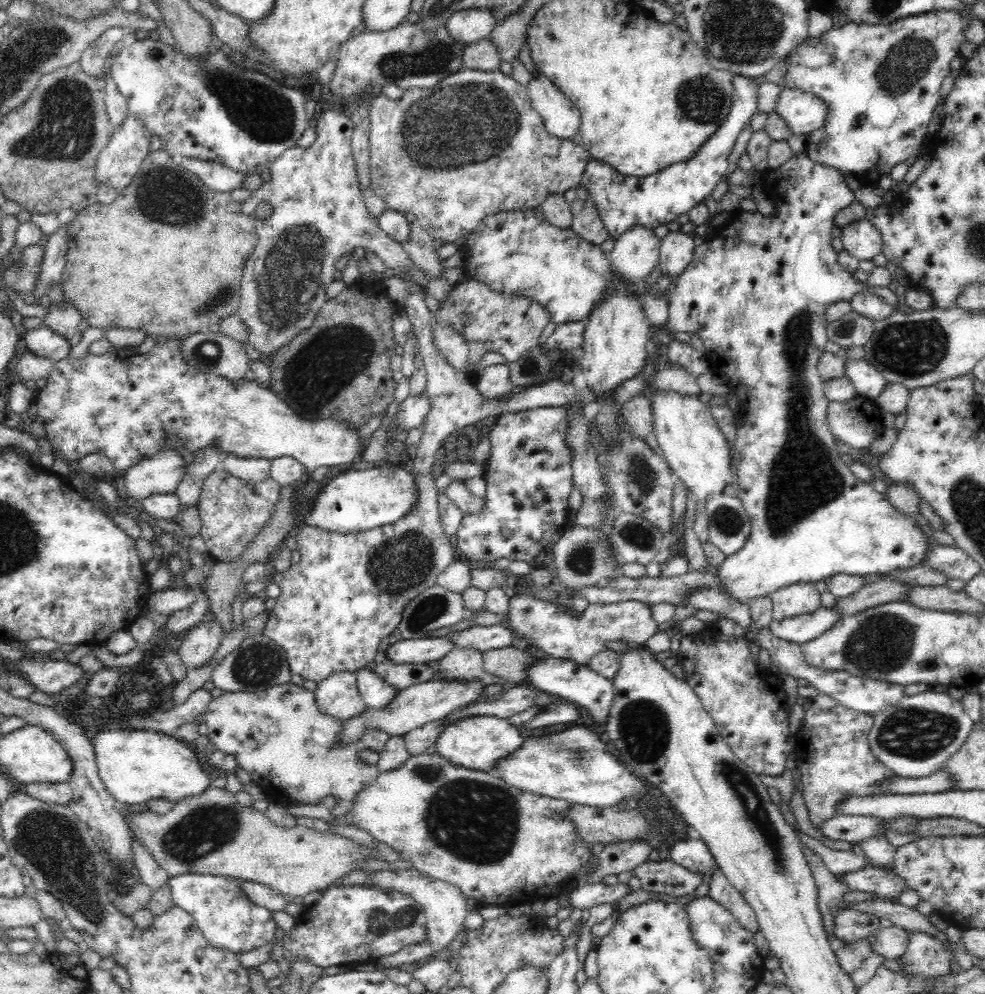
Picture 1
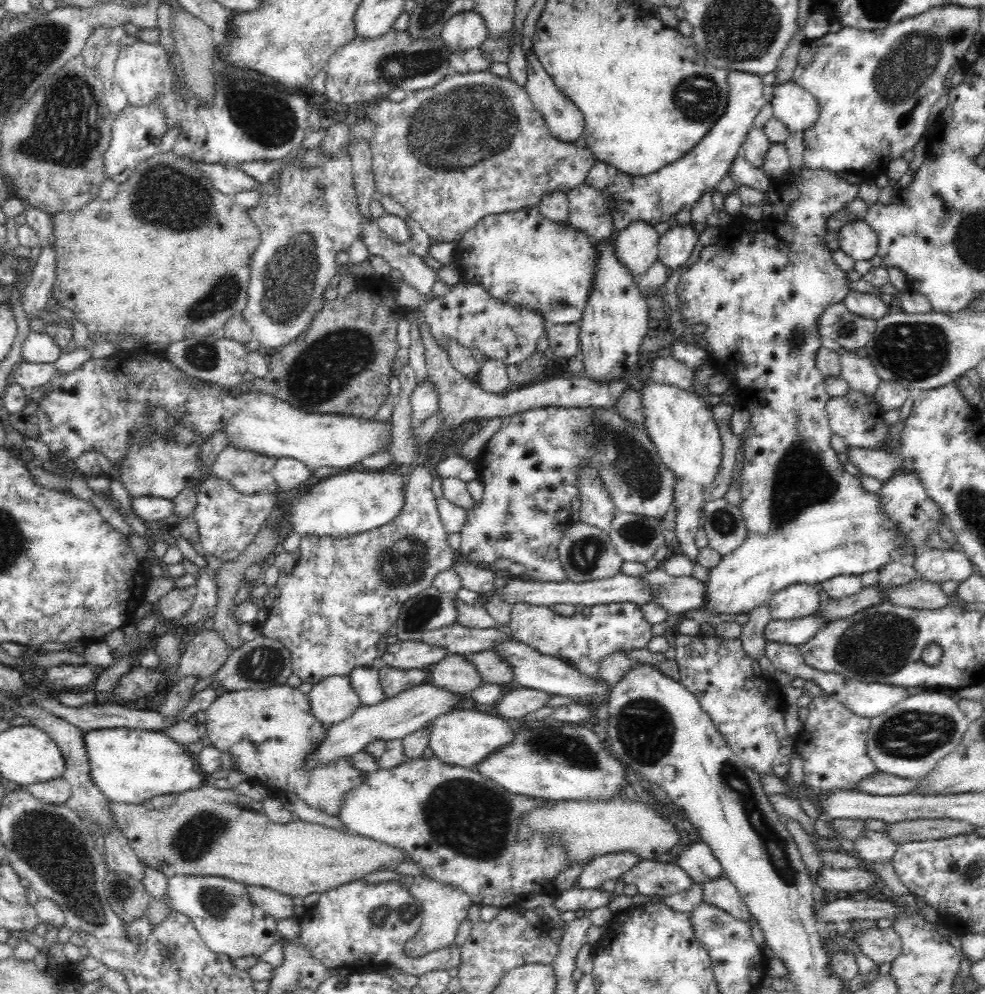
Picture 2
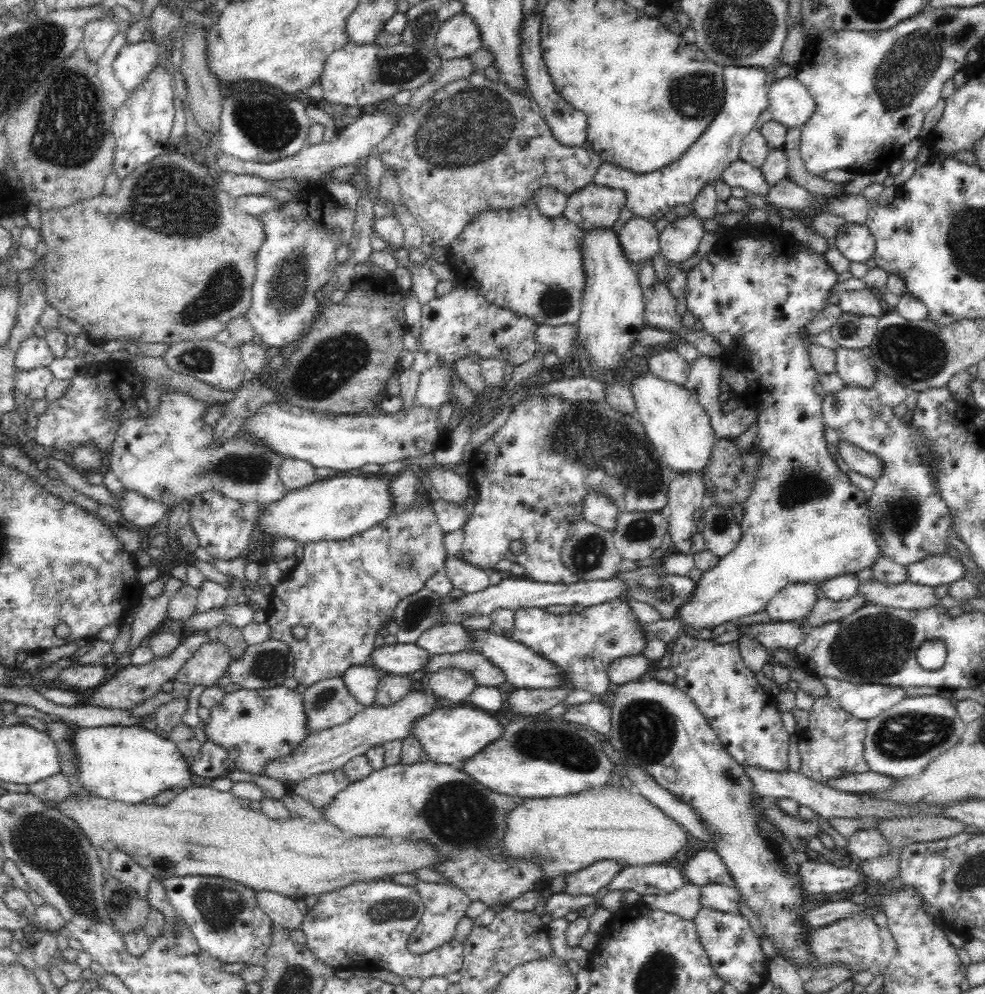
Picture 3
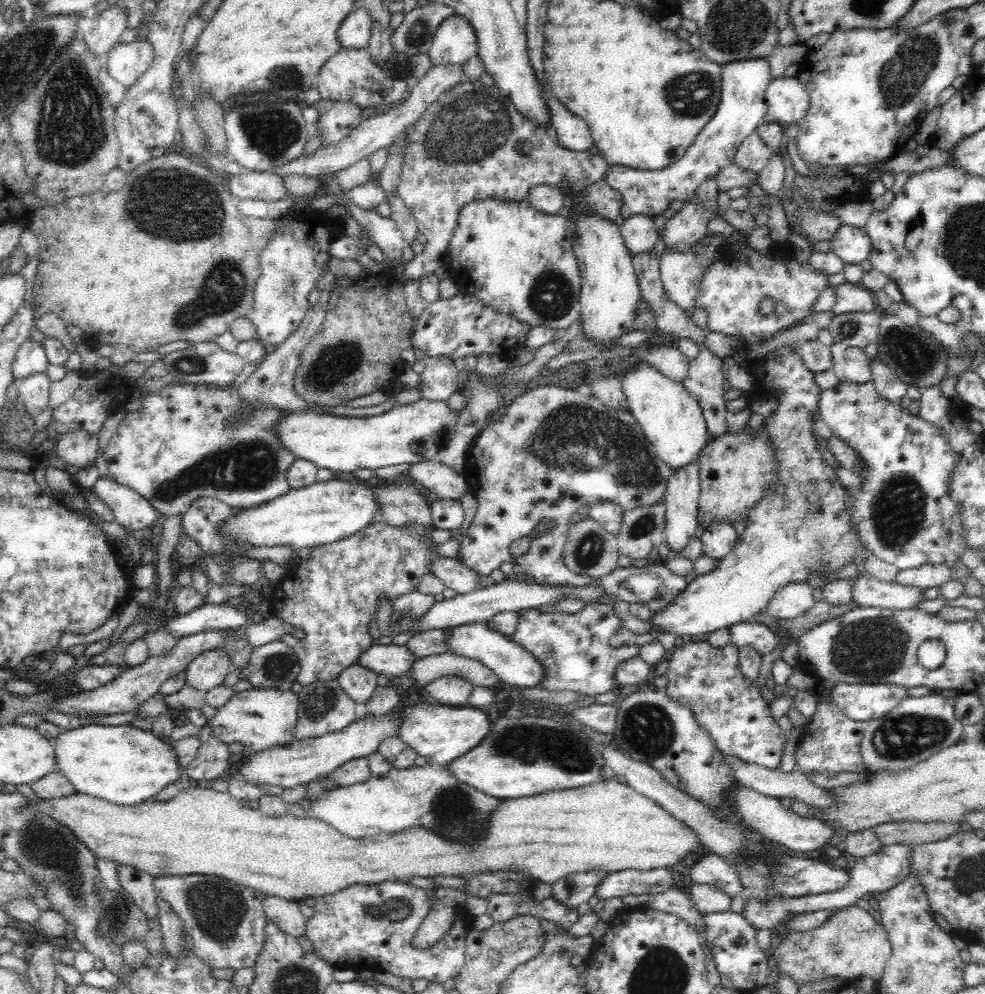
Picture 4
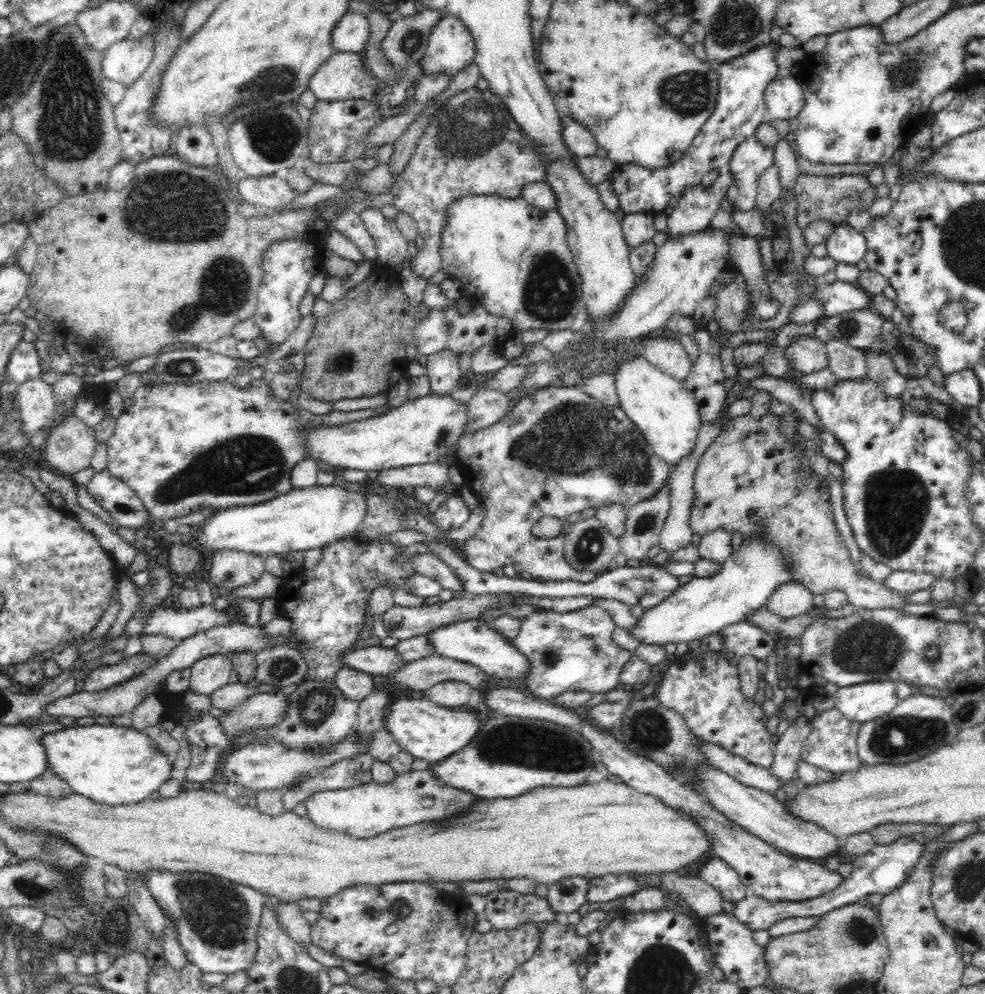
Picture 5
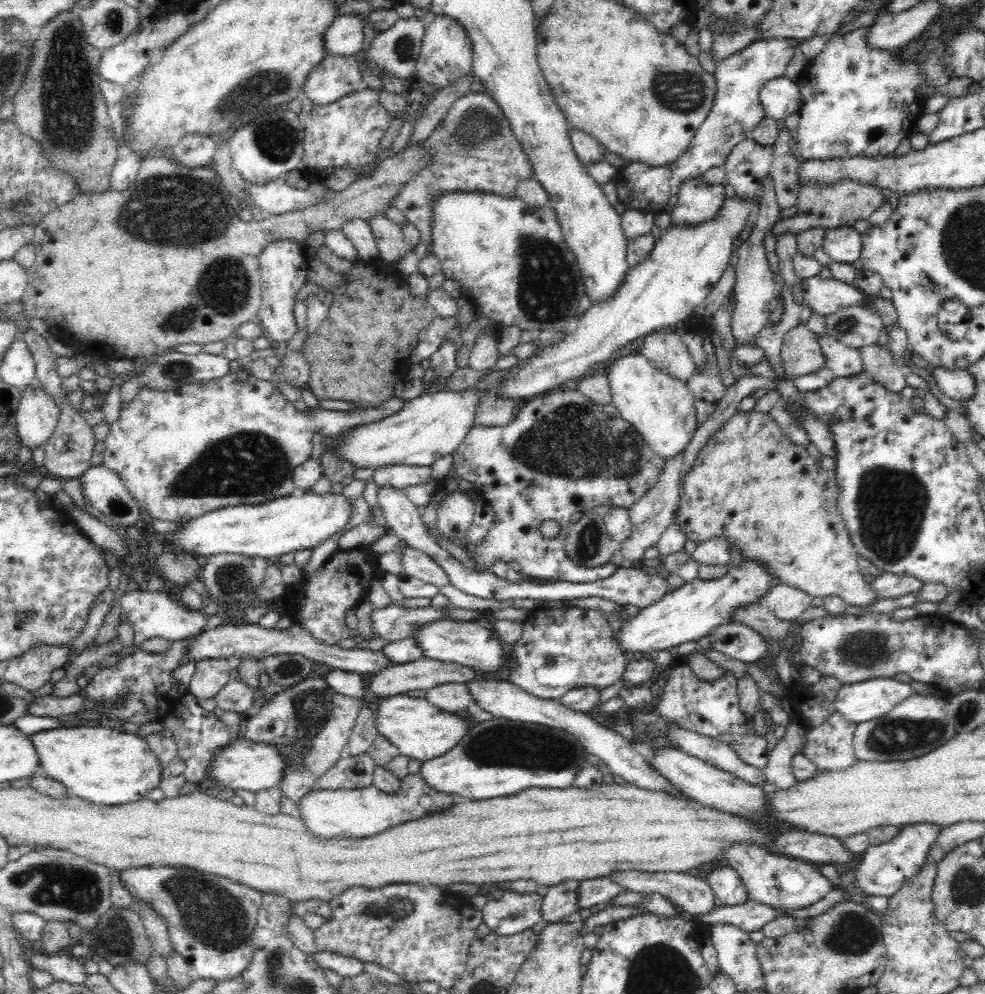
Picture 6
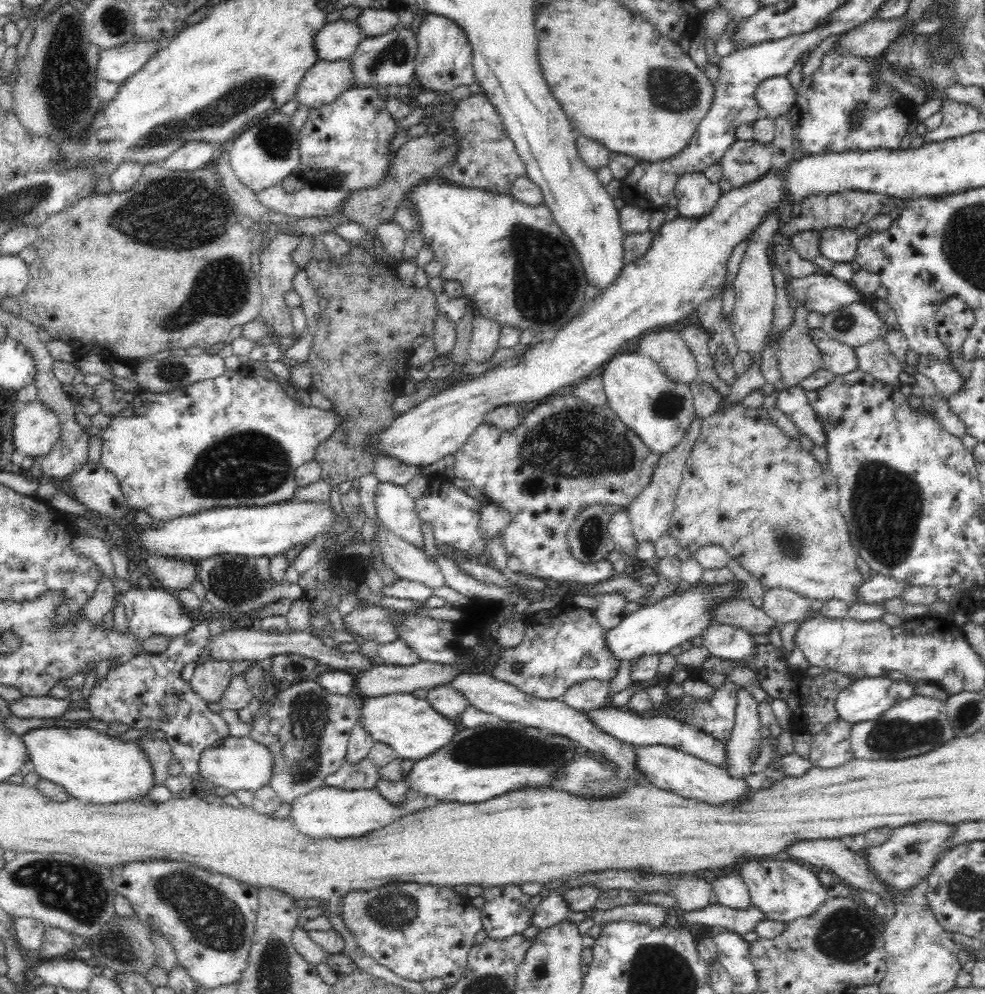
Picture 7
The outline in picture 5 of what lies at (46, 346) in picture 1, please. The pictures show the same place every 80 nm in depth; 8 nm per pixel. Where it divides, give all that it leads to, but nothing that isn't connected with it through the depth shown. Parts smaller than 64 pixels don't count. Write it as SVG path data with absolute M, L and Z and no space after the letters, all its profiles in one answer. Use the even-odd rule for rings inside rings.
M22 340L12 351L5 369L7 380L19 385L40 377L41 363L34 343Z

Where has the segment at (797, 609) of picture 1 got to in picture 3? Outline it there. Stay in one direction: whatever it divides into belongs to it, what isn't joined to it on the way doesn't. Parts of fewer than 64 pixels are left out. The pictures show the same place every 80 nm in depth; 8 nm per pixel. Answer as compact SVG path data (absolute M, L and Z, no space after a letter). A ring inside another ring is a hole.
M795 583L782 588L765 608L770 618L777 622L792 622L804 618L817 598L814 591L816 586L813 583Z

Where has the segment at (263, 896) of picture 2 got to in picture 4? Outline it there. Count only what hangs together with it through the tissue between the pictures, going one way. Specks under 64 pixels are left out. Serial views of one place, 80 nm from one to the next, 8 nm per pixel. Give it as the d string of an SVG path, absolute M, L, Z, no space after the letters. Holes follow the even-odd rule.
M266 896L263 900L265 916L279 926L279 930L299 939L306 934L307 919L300 911L300 903Z

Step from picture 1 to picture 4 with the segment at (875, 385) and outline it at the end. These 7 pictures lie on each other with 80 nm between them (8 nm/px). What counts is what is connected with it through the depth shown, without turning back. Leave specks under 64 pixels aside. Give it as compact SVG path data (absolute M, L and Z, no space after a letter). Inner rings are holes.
M833 343L830 354L832 356L831 370L840 381L864 384L871 380L870 361L862 349L843 343Z

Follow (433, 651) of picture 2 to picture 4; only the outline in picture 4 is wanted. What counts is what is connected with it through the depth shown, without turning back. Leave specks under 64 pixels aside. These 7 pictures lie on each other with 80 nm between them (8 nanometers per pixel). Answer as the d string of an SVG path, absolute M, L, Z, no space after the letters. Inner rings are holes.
M373 642L358 658L357 665L378 674L384 674L393 680L402 680L410 670L416 657L408 653L408 649L402 646L380 645Z

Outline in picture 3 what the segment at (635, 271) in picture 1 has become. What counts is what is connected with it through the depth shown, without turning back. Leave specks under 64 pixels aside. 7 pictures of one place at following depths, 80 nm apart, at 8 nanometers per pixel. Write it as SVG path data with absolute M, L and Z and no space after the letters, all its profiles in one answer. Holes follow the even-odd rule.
M631 217L617 232L624 254L636 265L652 258L659 250L659 233L647 218Z

